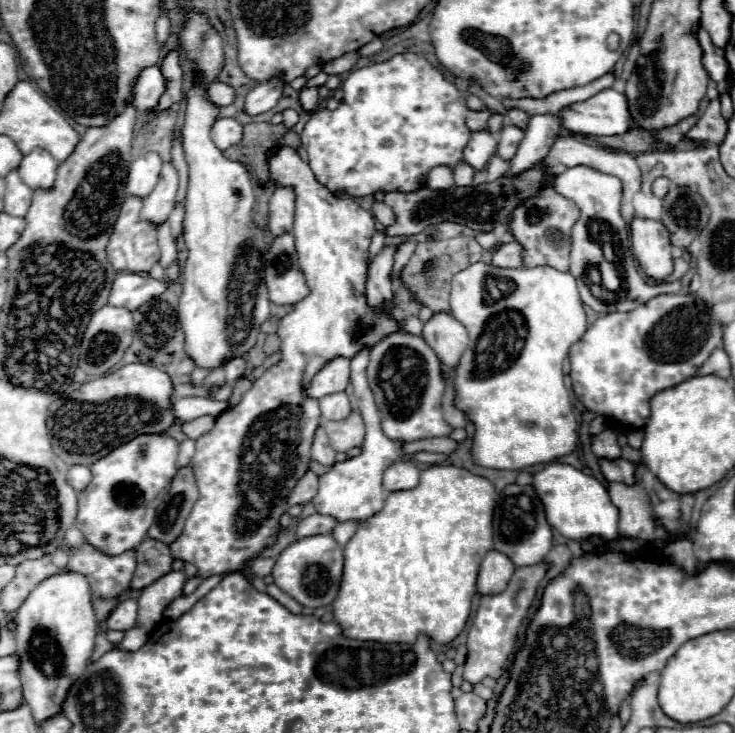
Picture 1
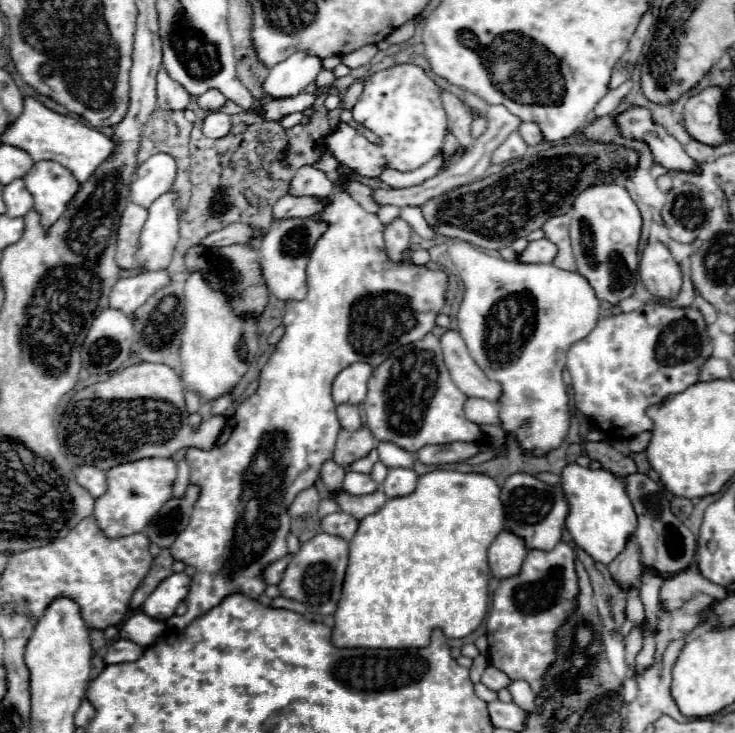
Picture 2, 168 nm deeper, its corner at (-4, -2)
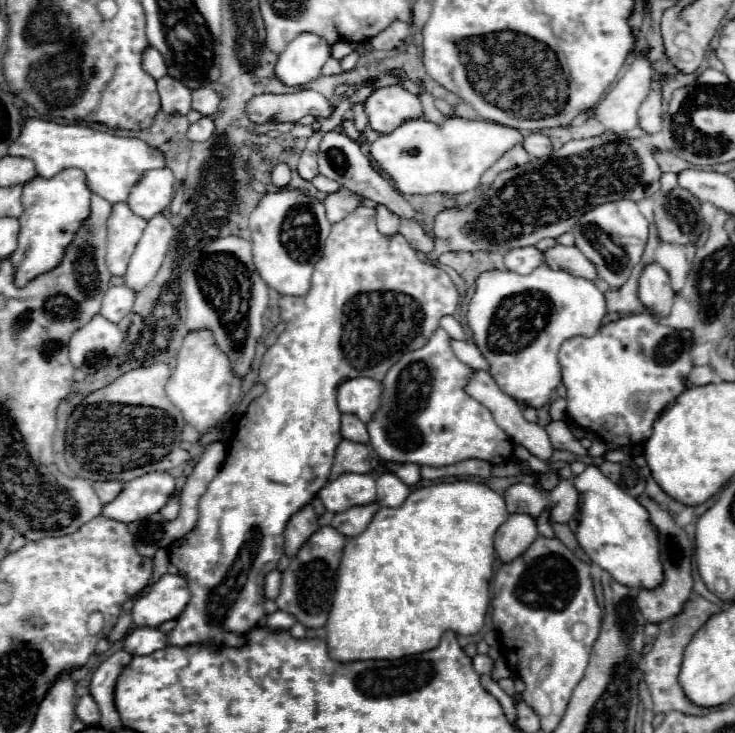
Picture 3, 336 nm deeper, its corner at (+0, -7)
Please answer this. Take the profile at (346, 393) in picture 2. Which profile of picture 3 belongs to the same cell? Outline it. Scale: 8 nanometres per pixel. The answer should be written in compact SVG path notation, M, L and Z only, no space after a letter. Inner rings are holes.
M371 377L347 379L337 389L337 405L341 413L351 413L367 423L379 409L381 383Z

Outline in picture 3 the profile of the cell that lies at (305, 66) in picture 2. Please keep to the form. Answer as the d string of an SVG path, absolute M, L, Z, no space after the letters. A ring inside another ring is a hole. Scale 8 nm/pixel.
M303 33L295 37L279 55L279 61L275 65L275 77L279 77L283 85L307 85L321 75L321 67L325 65L329 53L331 47L321 37Z

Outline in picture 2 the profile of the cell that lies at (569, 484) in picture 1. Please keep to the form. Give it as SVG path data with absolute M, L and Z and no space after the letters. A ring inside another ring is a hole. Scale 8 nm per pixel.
M567 464L561 474L561 484L571 506L567 516L567 530L571 532L573 542L581 546L593 560L611 564L625 550L627 540L633 538L637 530L637 514L627 496L623 480L615 478L603 468L593 470L579 464Z

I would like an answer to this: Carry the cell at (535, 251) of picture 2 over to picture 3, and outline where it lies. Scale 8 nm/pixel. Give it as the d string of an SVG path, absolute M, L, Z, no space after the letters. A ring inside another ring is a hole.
M565 245L549 247L543 251L543 263L551 269L567 271L575 277L597 281L597 271L593 263L589 263L589 259L577 247L565 247Z

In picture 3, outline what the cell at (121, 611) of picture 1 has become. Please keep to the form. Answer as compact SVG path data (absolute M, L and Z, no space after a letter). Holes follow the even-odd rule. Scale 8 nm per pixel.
M137 627L125 635L123 647L131 655L149 655L167 647L167 635L153 627Z

